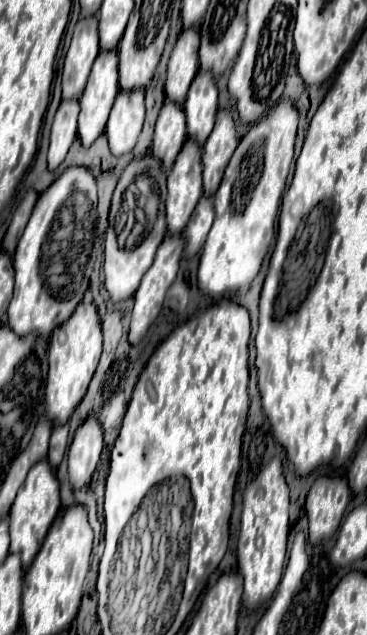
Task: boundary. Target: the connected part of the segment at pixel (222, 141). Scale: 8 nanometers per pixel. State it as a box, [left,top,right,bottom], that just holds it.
[203,109,239,199]

